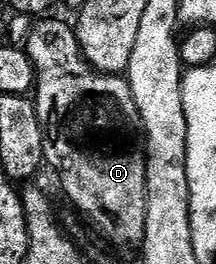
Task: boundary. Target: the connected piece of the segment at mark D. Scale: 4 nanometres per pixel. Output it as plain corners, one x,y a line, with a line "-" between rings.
44,16
33,21
32,30
26,43
26,49
30,60
36,69
36,85
34,87
34,101
36,111
40,117
40,123
44,129
44,161
49,167
56,169
56,174
60,177
60,186
64,189
64,194
109,238
112,242
117,242
120,246
139,247
144,241
144,229
146,228
146,156
144,155
144,125
138,116
138,104
134,104
134,96
130,92
130,84
127,77
117,76
112,72
101,72
91,66
84,59
84,50
80,47
80,41
75,29
68,26
60,18

